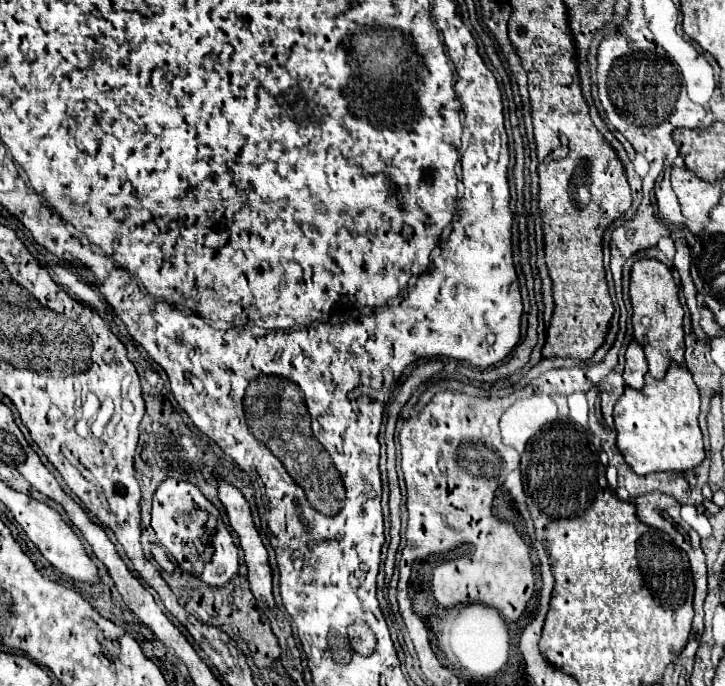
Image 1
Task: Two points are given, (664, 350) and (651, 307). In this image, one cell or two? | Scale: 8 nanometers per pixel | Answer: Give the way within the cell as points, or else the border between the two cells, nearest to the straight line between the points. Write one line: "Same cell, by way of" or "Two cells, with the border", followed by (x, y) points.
Same cell, by way of (661, 329)

